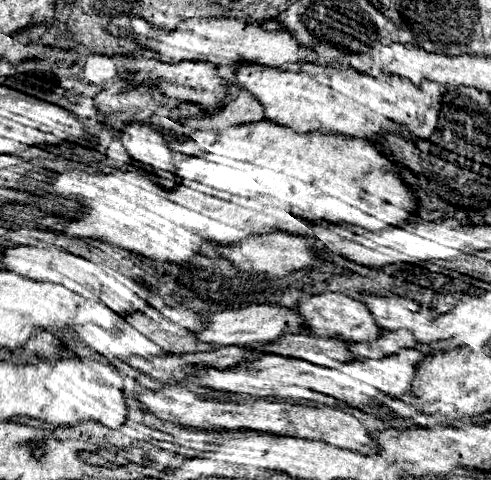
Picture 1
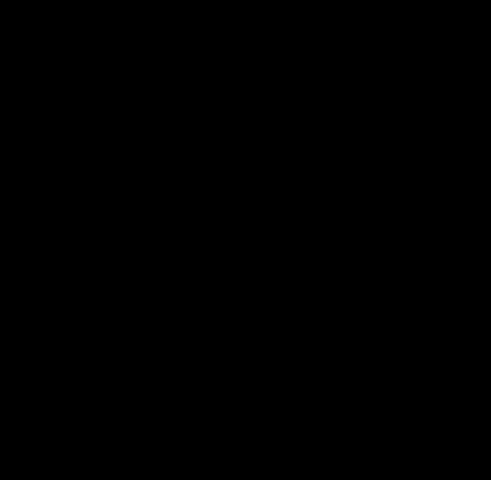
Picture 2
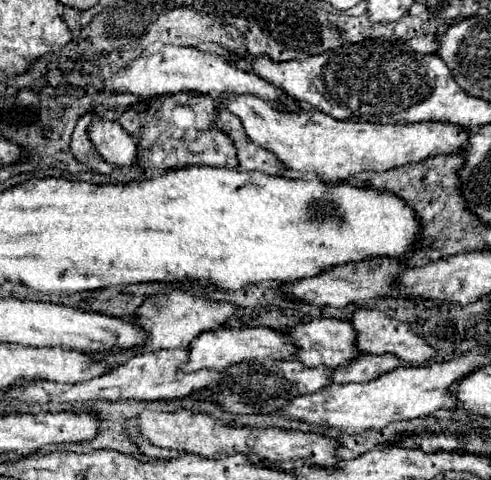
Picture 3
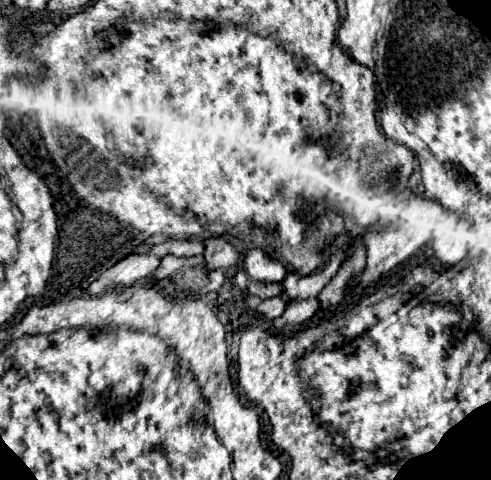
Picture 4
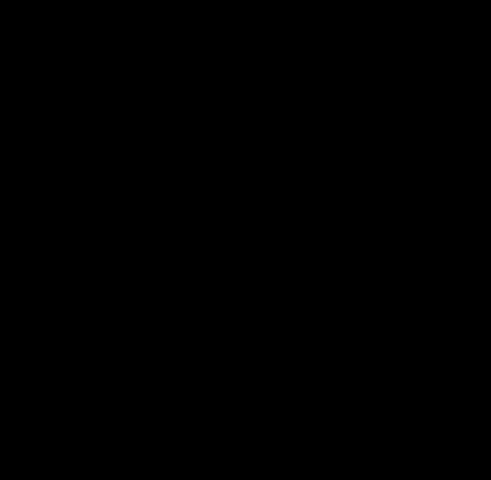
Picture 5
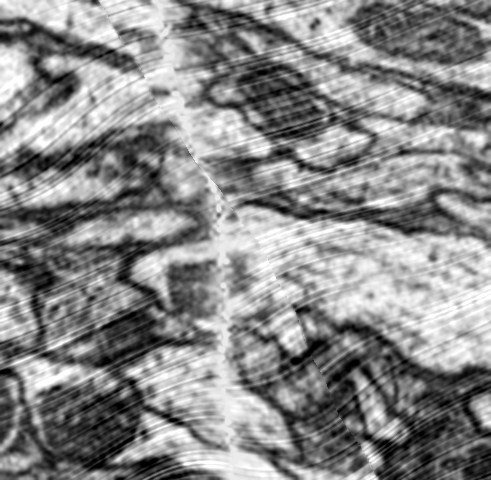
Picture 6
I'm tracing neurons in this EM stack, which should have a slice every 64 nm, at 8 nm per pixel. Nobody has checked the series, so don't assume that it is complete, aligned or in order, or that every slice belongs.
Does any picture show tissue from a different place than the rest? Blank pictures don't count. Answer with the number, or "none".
4

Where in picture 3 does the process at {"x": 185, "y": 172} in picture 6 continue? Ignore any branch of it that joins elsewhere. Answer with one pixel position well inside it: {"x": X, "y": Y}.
{"x": 376, "y": 335}

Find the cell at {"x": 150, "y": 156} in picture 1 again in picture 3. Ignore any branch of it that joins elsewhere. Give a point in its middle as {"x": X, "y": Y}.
{"x": 113, "y": 145}

